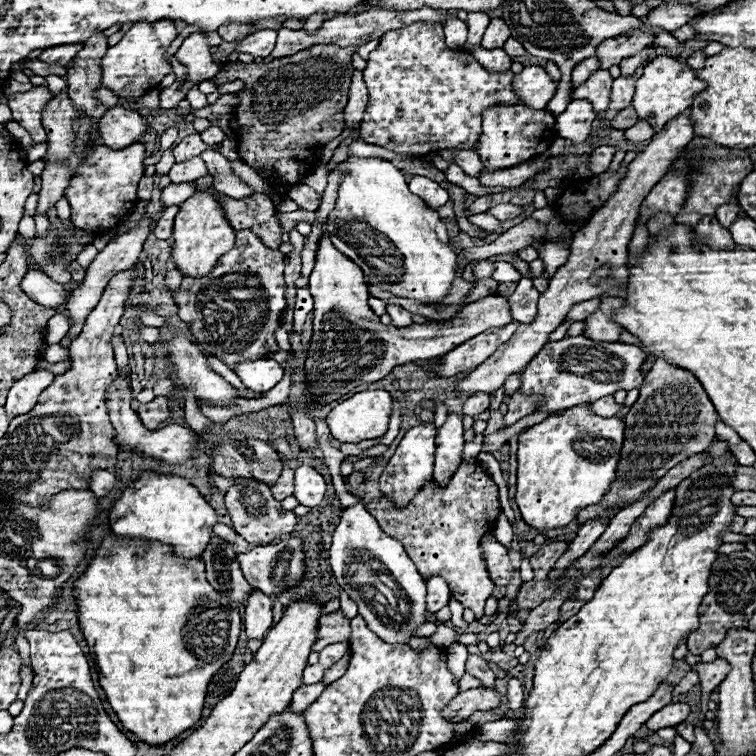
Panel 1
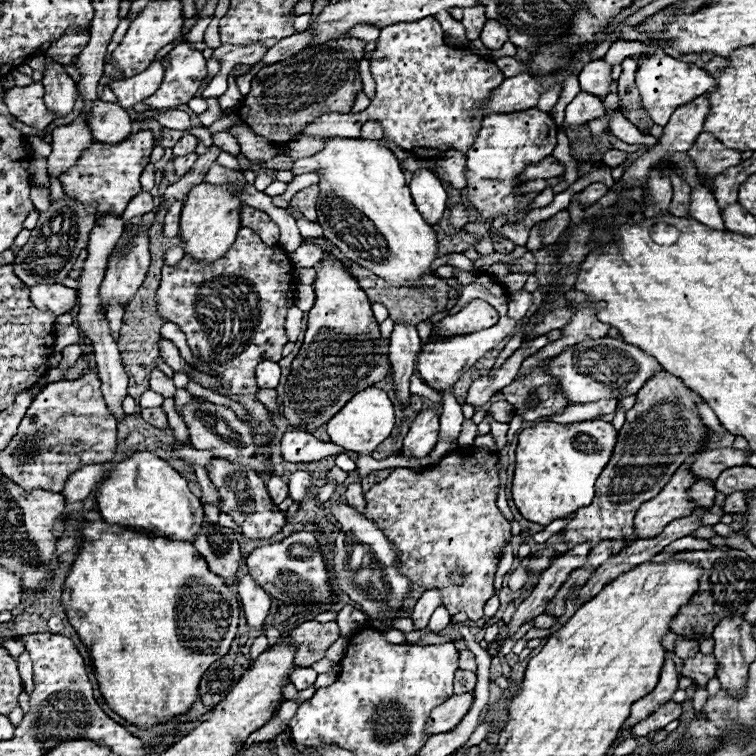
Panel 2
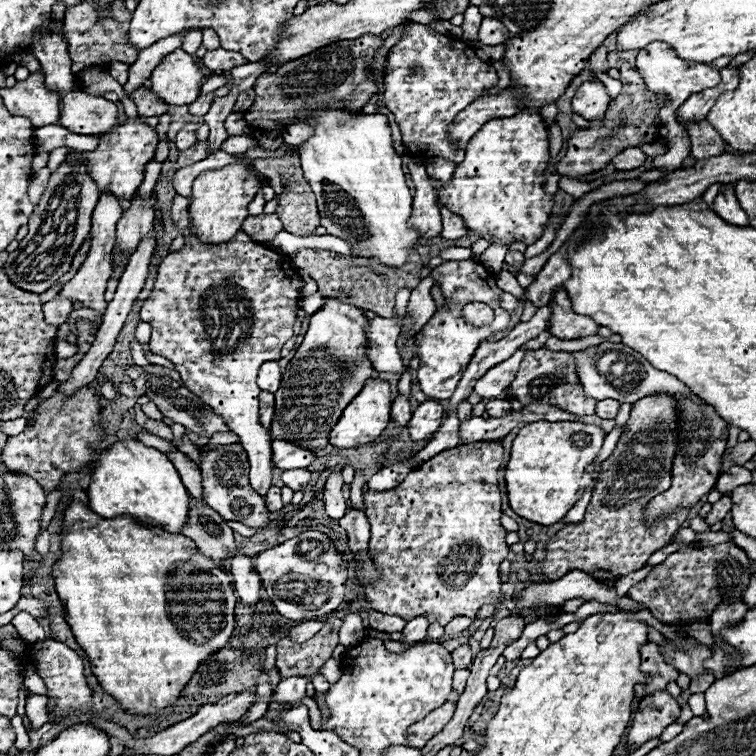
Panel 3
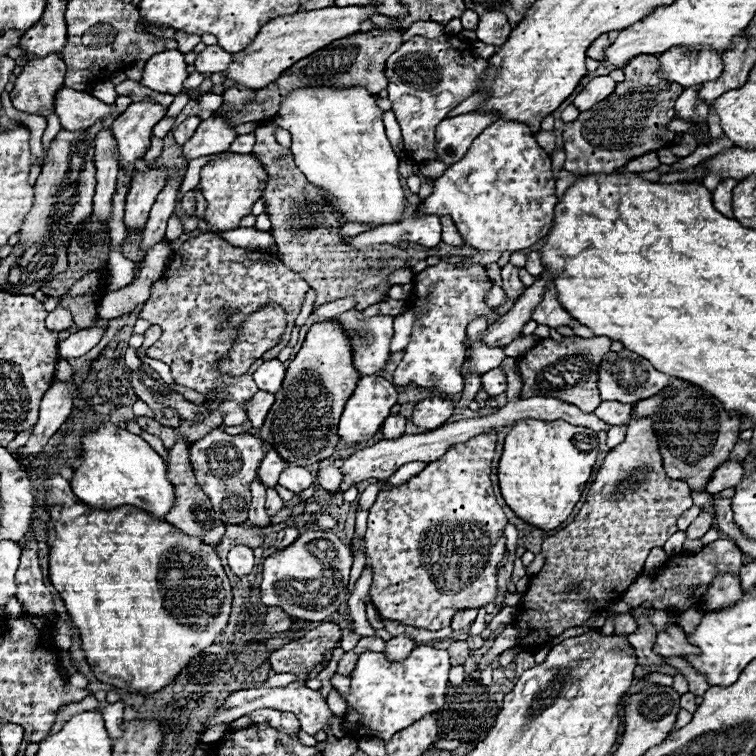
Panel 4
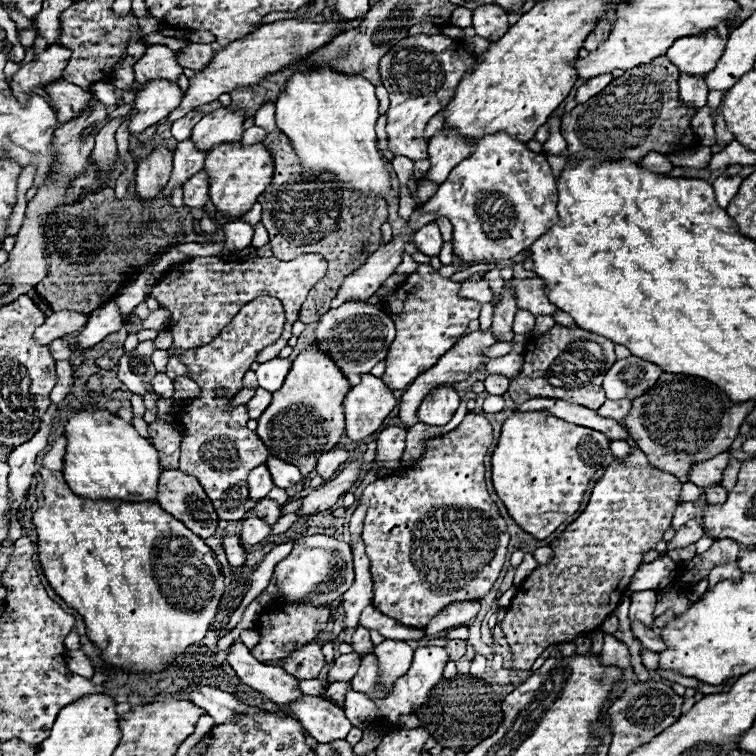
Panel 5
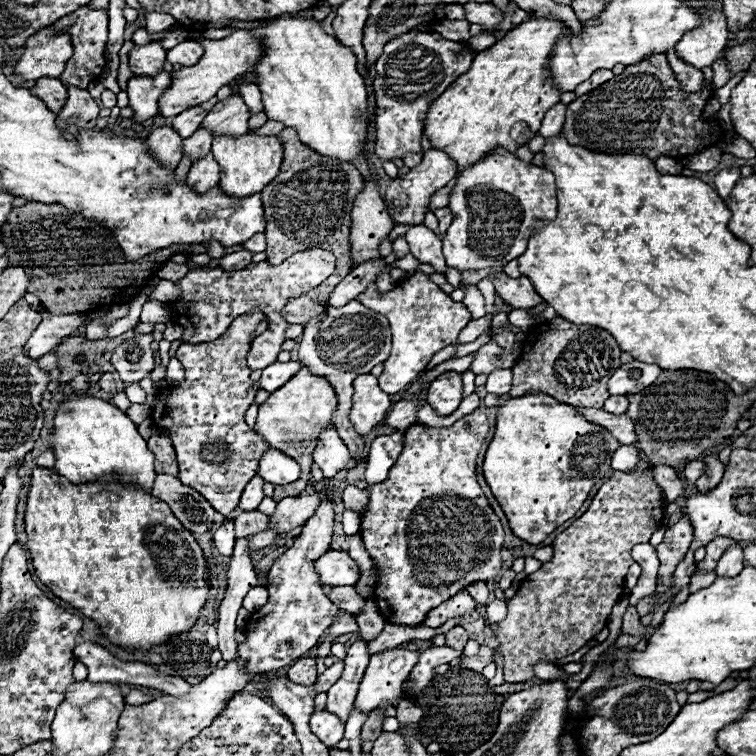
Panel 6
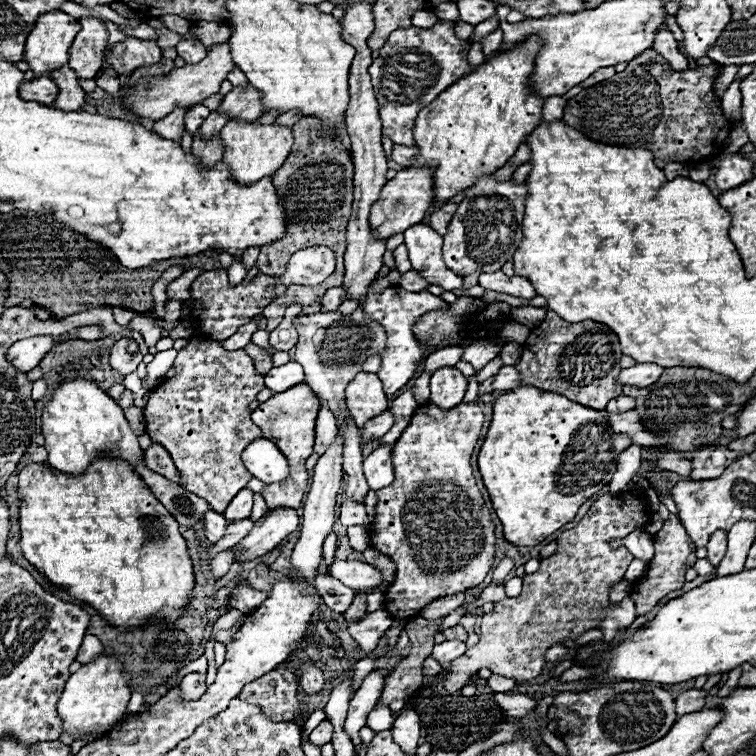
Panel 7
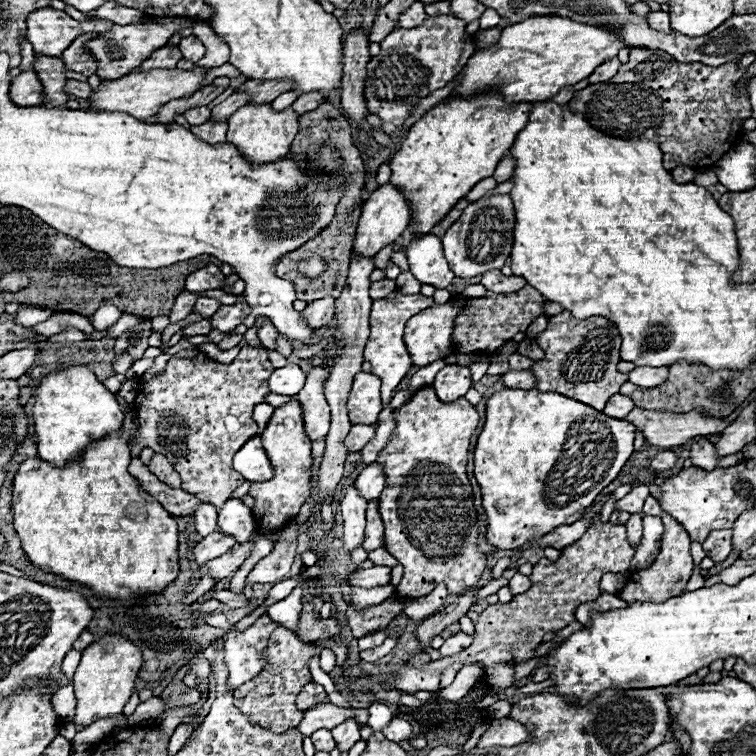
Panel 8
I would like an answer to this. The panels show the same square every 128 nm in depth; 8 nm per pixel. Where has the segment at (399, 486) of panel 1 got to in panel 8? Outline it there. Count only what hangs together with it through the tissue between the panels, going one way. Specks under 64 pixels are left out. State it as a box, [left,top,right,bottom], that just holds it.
[432,364,472,402]

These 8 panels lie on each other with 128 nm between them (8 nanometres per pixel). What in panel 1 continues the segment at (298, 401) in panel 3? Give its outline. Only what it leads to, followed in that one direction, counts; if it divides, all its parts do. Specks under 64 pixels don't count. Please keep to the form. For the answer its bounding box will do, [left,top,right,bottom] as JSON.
[304,236,512,404]

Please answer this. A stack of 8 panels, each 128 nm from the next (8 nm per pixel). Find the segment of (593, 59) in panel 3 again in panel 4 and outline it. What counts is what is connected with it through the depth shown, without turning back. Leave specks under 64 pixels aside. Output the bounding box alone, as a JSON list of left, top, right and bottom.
[588,34,610,62]

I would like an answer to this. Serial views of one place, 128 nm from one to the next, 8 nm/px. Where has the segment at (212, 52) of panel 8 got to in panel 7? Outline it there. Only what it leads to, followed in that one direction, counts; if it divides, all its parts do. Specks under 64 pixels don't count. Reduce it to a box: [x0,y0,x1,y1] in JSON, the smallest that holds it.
[192,22,230,48]

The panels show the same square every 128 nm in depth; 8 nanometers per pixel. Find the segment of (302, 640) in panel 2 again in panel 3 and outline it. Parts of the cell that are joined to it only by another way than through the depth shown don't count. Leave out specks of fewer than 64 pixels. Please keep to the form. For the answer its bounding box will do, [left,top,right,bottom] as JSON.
[276,618,340,678]

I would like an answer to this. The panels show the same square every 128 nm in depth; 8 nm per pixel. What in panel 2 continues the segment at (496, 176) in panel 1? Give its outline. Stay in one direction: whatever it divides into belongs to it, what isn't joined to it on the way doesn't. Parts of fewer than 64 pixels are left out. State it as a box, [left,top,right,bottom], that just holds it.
[520,156,564,180]

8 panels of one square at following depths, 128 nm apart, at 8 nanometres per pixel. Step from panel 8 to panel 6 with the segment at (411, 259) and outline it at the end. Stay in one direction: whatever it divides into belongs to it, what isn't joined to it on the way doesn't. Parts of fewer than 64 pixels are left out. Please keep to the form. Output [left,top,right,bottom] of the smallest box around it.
[404,224,486,320]

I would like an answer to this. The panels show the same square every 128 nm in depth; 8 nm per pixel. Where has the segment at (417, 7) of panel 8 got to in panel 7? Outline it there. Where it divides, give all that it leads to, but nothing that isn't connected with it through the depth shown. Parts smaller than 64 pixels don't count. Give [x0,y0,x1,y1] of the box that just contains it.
[411,10,438,29]

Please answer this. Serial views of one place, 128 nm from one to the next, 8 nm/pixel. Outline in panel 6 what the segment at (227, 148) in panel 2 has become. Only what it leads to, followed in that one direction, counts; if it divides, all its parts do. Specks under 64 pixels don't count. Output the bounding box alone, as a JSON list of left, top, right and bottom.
[256,120,286,136]

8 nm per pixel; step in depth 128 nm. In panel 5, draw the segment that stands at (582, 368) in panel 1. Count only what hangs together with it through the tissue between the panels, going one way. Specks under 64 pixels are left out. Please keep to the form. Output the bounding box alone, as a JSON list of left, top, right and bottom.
[604,356,662,400]

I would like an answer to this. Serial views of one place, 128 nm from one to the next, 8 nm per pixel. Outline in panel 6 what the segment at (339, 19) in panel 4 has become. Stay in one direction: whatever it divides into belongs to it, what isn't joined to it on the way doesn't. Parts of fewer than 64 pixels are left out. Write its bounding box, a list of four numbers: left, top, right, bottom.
[158,30,264,118]

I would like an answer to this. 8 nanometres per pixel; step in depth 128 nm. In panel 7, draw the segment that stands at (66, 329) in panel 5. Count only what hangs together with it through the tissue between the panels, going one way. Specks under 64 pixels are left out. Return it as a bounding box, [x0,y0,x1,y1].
[8,336,54,372]

